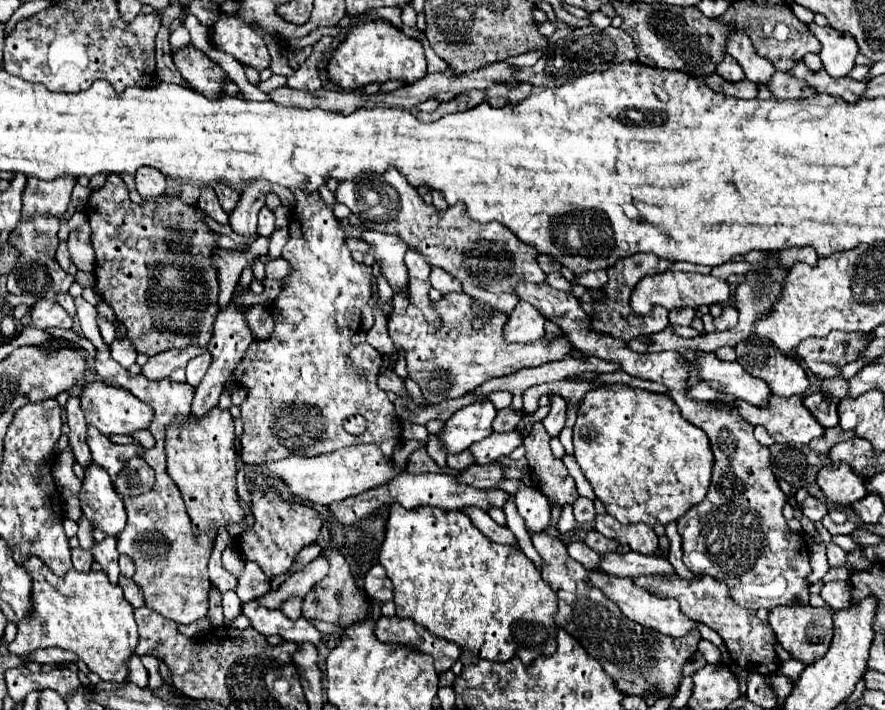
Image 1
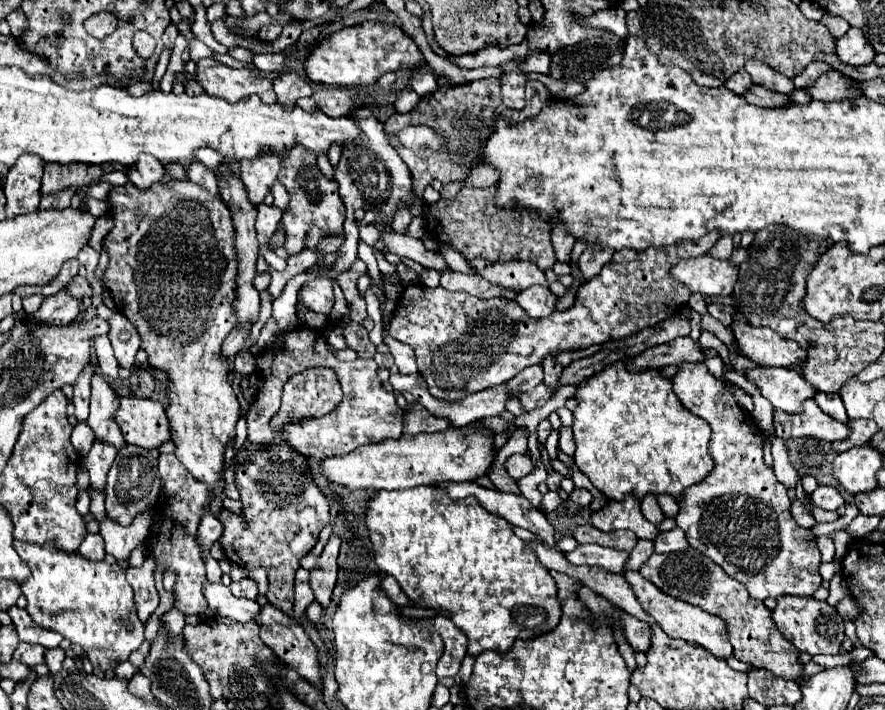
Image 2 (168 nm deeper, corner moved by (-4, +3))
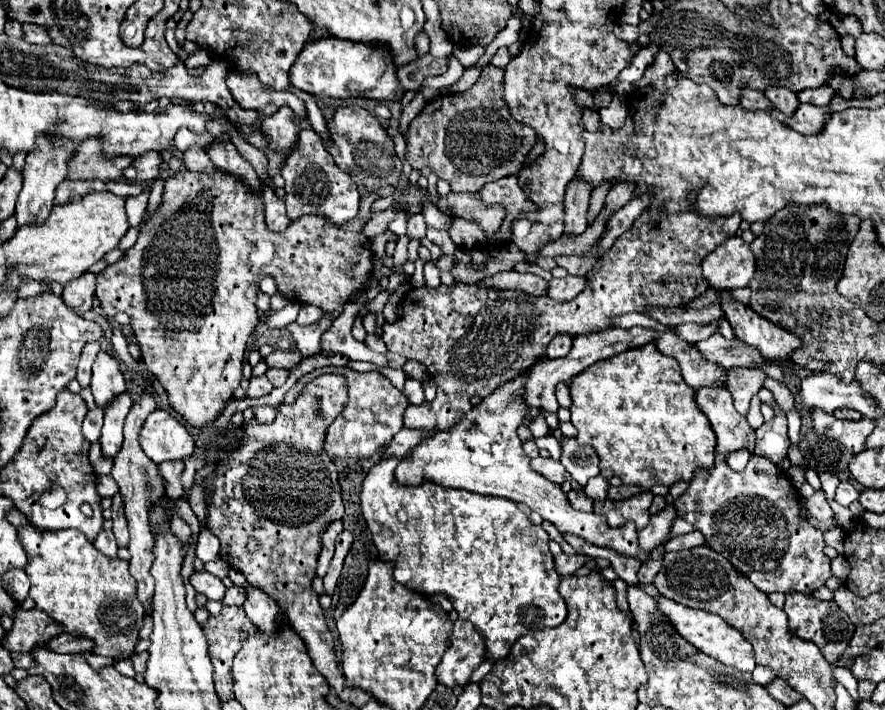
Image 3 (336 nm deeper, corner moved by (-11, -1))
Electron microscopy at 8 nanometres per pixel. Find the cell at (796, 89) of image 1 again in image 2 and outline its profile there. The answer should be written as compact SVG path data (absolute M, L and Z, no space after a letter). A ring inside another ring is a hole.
M829 72L817 78L813 86L805 90L813 100L839 100L839 98L857 98L859 90L853 86L853 80L841 76L839 72Z

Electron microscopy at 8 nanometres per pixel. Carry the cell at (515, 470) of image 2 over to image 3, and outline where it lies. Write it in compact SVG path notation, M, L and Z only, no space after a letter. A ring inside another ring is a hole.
M538 456L530 464L534 466L534 470L538 474L542 474L544 478L548 478L550 482L556 482L556 484L564 484L566 482L566 470L564 470L564 466L560 462L556 462L552 458L540 458Z

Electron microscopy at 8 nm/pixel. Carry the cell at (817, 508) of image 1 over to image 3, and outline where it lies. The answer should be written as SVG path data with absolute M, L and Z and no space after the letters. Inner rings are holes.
M840 482L838 490L836 490L836 502L842 506L850 506L854 500L858 500L858 490L850 484L850 482Z

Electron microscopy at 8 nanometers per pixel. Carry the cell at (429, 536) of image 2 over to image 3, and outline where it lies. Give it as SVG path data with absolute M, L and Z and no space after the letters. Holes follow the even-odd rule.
M382 456L366 474L364 482L362 482L362 492L360 492L360 500L362 500L362 516L372 532L372 540L378 548L378 554L382 560L392 562L394 568L394 578L398 582L402 582L404 586L408 586L410 590L424 594L424 596L432 596L432 594L446 594L452 604L454 610L458 612L458 616L462 620L470 620L486 638L486 650L488 650L488 660L500 660L504 656L510 654L512 644L528 634L528 632L538 632L542 628L554 628L560 626L566 618L566 602L562 600L562 596L558 594L558 584L560 584L560 576L554 570L554 558L548 550L548 534L544 532L542 526L534 526L530 522L530 518L518 510L516 502L510 502L508 498L485 496L482 494L470 494L468 490L446 490L442 486L434 486L432 482L424 482L422 486L398 486L398 482L394 482L394 470L398 466L398 458L394 456Z

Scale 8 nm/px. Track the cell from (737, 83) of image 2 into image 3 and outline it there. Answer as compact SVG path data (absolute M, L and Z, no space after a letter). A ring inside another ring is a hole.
M742 90L742 100L740 100L740 104L746 108L746 110L764 110L764 112L768 112L768 110L772 110L774 106L772 106L772 102L764 96L764 92L758 92L758 90Z

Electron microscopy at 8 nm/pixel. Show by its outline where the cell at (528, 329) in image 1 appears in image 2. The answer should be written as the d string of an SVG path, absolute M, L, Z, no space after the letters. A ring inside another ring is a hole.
M531 286L529 290L523 290L515 296L515 302L525 310L525 314L529 318L543 318L543 316L549 316L555 308L555 302L557 302L557 296L547 290L547 288L541 288L541 286Z

